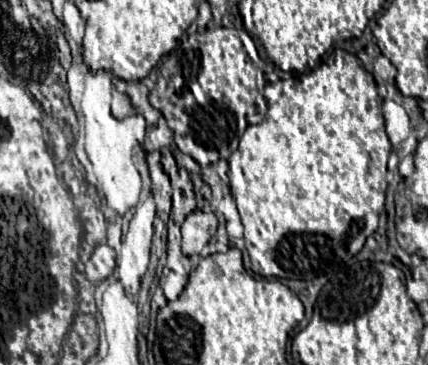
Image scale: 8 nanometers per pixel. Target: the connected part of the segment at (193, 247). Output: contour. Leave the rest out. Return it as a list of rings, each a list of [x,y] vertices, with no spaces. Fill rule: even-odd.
[[[201,210],[191,212],[181,226],[181,234],[183,234],[181,250],[183,250],[183,254],[185,256],[199,254],[203,250],[203,246],[215,234],[215,230],[217,230],[215,214],[205,214]]]

